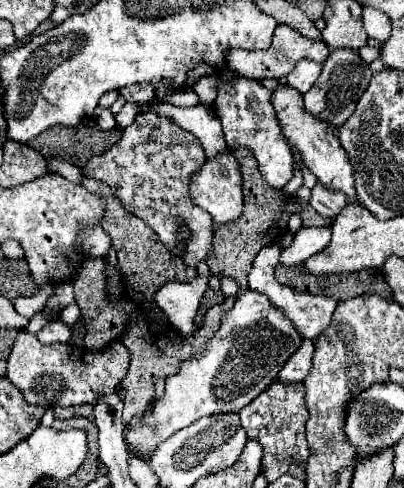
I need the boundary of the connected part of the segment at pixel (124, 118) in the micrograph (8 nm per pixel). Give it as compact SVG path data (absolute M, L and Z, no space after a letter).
M125 103L123 109L115 115L117 125L119 127L127 127L139 115L139 111L141 111L141 103Z

